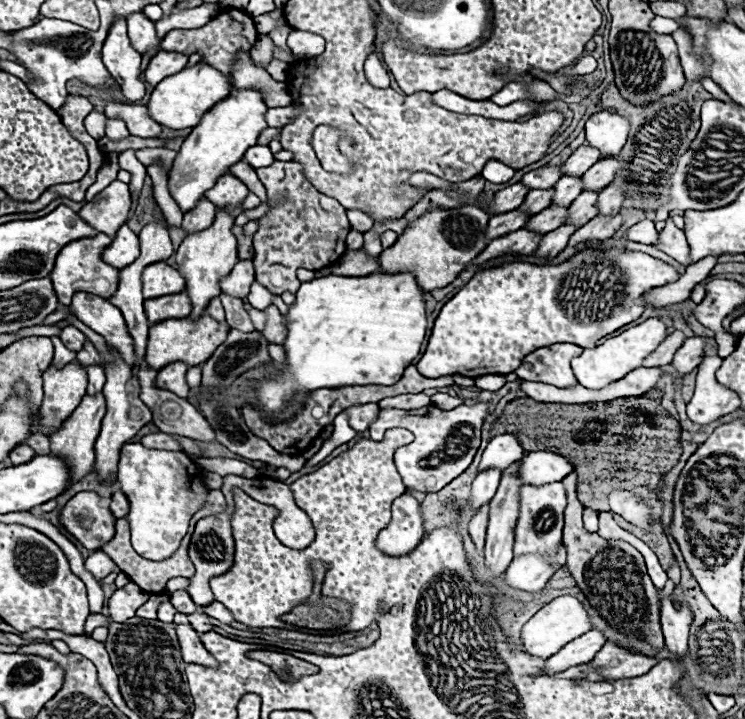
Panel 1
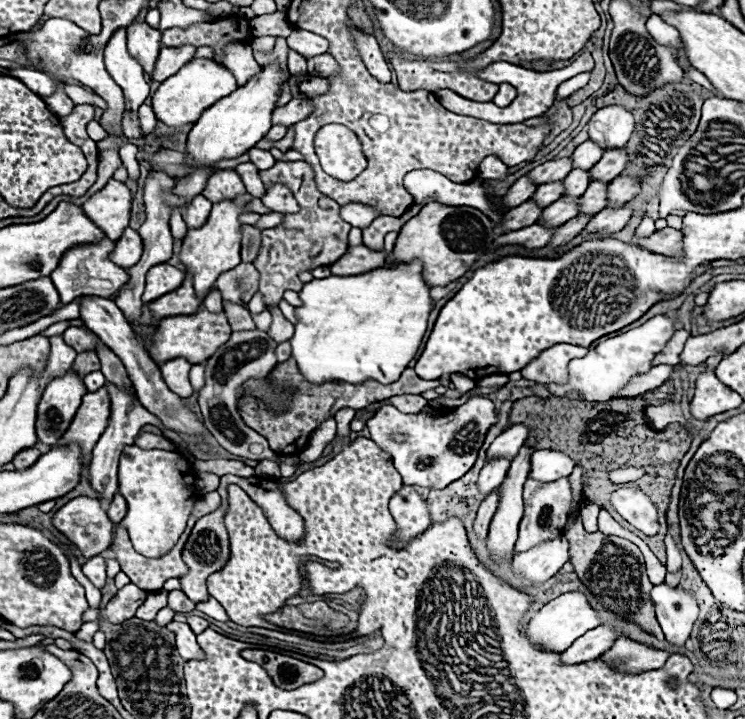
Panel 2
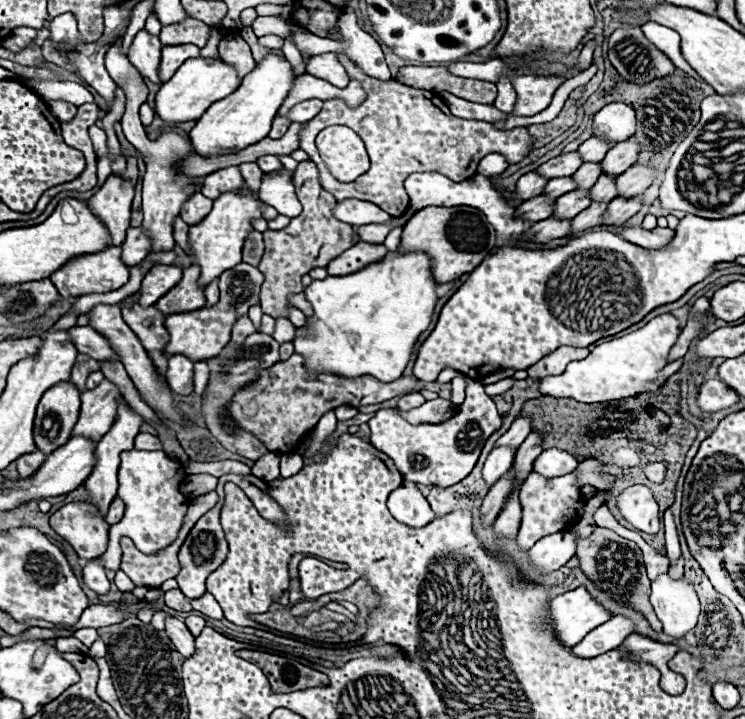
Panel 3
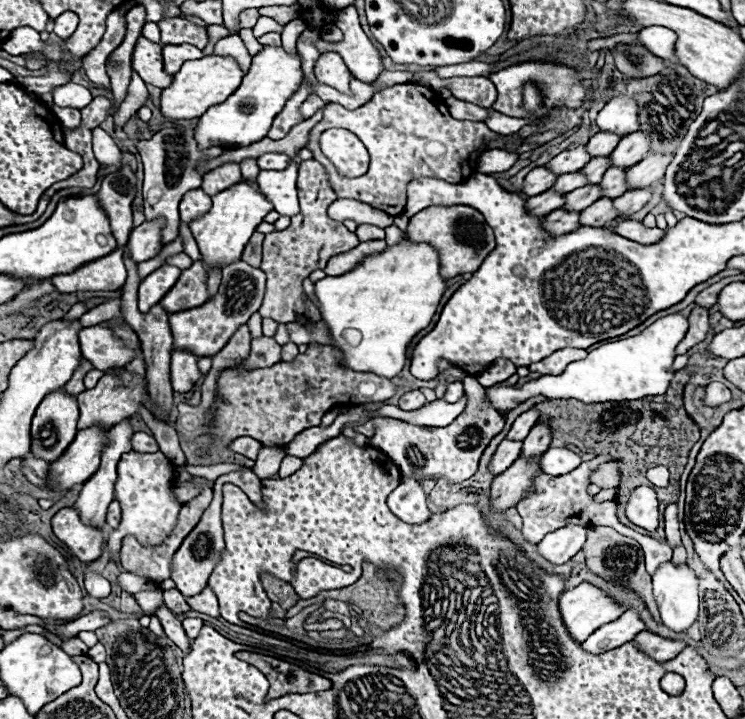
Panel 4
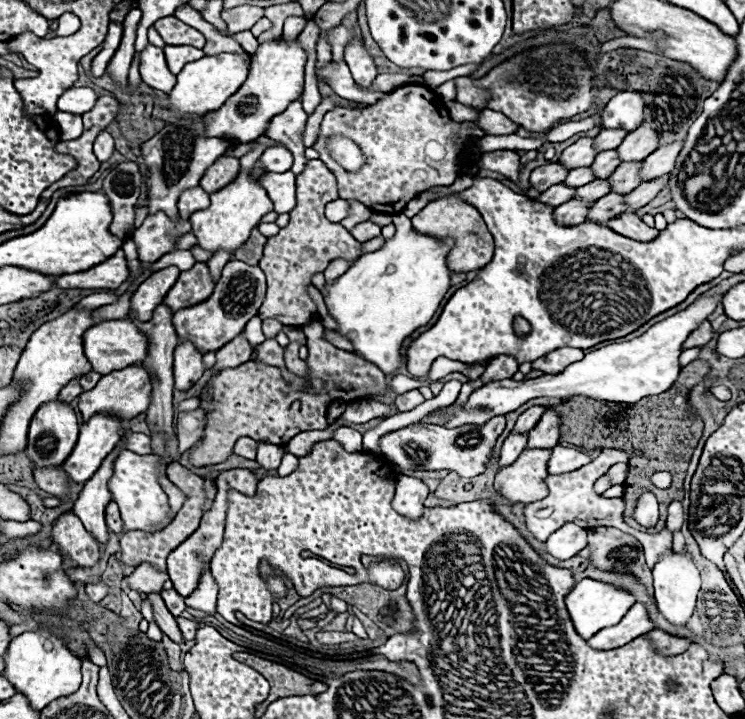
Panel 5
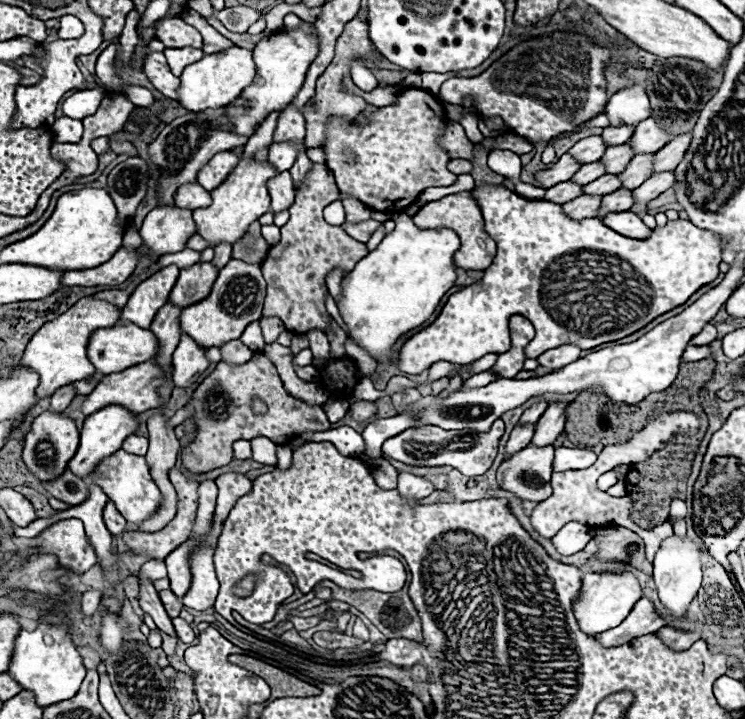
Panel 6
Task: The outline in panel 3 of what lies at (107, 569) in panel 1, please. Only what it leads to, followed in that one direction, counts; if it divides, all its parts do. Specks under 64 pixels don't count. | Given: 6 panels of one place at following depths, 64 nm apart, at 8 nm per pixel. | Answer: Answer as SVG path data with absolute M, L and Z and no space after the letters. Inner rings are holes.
M90 560L86 566L84 566L84 582L98 594L106 594L108 588L110 588L110 582L106 578L106 572L104 572L104 566L100 564L100 560Z

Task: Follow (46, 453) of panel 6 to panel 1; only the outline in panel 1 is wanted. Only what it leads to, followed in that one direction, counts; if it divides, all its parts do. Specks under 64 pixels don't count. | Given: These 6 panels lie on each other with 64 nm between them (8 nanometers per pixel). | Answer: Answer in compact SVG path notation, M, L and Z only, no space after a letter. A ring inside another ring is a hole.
M70 362L62 368L54 364L42 374L44 378L44 402L42 402L42 426L48 430L48 436L56 432L64 420L74 412L82 396L86 394L88 378L84 366Z

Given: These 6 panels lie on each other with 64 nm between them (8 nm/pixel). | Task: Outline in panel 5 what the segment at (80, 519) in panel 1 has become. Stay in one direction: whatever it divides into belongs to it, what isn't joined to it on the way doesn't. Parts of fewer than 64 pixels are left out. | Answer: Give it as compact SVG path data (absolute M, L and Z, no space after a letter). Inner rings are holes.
M70 512L56 518L52 528L52 538L58 544L58 548L82 568L94 566L100 560L100 544L82 526L78 516Z

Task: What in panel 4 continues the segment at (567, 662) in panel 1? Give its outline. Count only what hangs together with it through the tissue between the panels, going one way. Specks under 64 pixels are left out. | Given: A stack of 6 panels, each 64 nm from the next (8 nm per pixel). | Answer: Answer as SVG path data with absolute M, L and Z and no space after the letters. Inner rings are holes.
M626 610L618 620L608 622L606 626L600 626L586 642L582 642L582 650L590 654L600 654L612 648L618 648L626 642L630 642L638 632L646 630L644 622L638 618L636 610Z

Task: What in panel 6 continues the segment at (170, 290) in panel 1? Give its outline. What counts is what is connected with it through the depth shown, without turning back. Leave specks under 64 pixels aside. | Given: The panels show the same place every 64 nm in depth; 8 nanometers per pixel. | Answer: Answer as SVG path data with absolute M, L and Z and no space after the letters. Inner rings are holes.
M166 266L156 274L152 274L150 278L146 278L128 298L128 304L124 306L120 316L122 324L132 322L140 328L150 326L158 308L168 302L168 296L176 284L178 272L180 270L176 266Z

